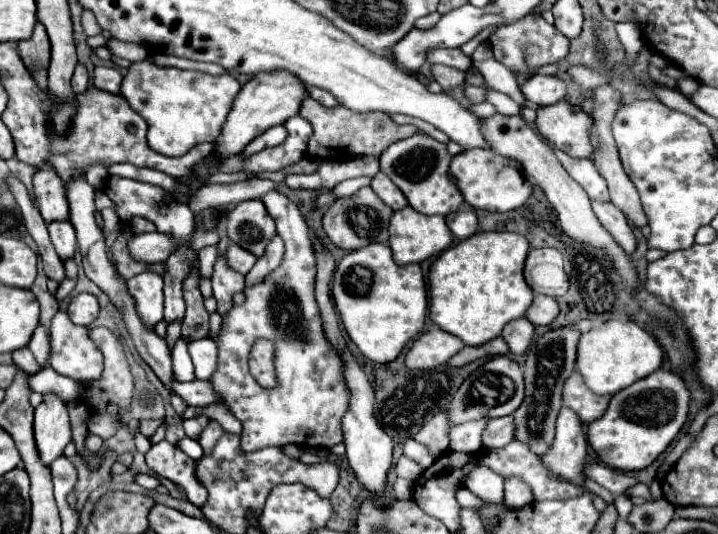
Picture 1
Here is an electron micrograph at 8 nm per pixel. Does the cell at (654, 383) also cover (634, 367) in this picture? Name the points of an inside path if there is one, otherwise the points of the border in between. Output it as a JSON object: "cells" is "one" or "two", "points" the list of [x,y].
{"cells":"two","points":[[612,395],[628,388],[637,380],[646,378],[649,374],[664,366]]}

